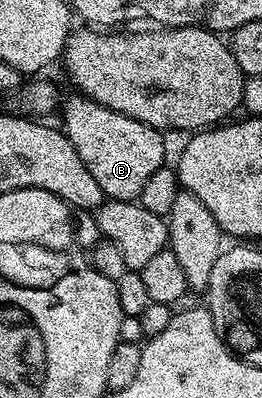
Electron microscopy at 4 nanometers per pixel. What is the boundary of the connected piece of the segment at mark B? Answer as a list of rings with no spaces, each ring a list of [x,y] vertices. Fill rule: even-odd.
[[[74,94],[62,101],[61,113],[63,112],[62,131],[66,132],[69,142],[73,142],[73,150],[85,162],[85,170],[93,174],[97,186],[101,186],[104,197],[109,200],[133,200],[138,201],[145,182],[159,168],[164,167],[167,156],[167,144],[163,141],[164,133],[158,128],[149,126],[145,122],[137,122],[125,114],[117,114],[97,102],[87,99],[82,94]]]

